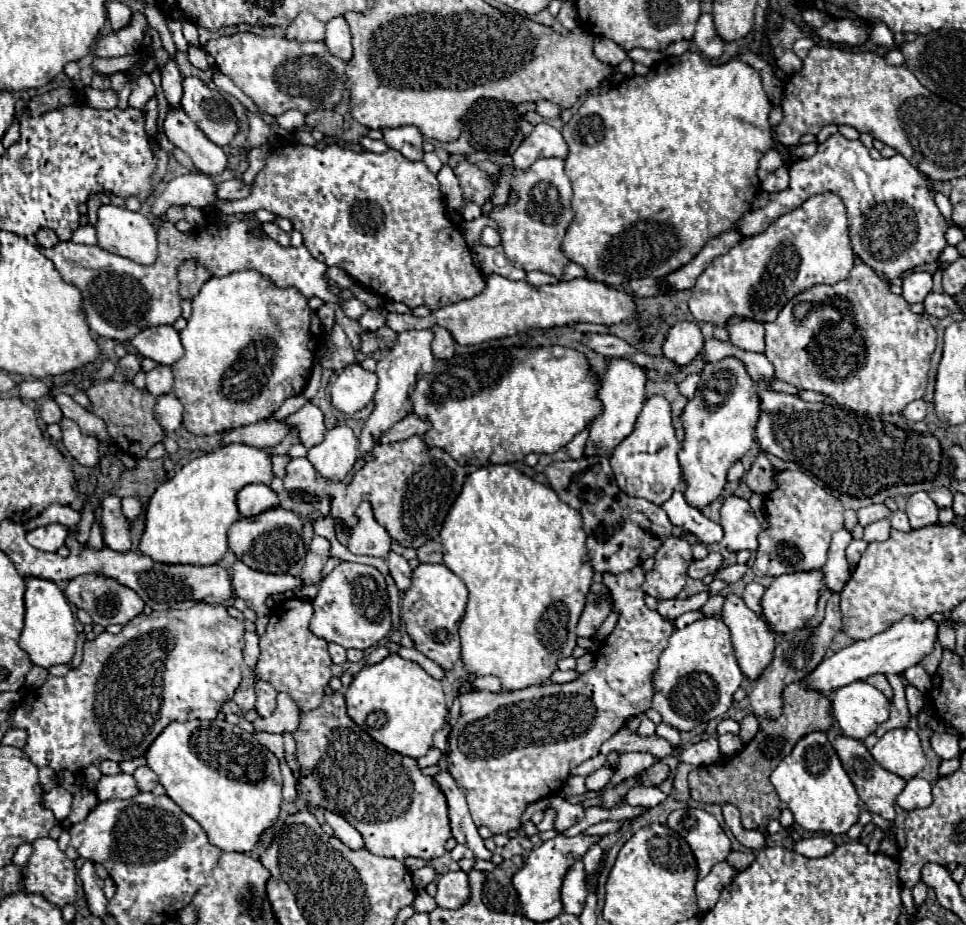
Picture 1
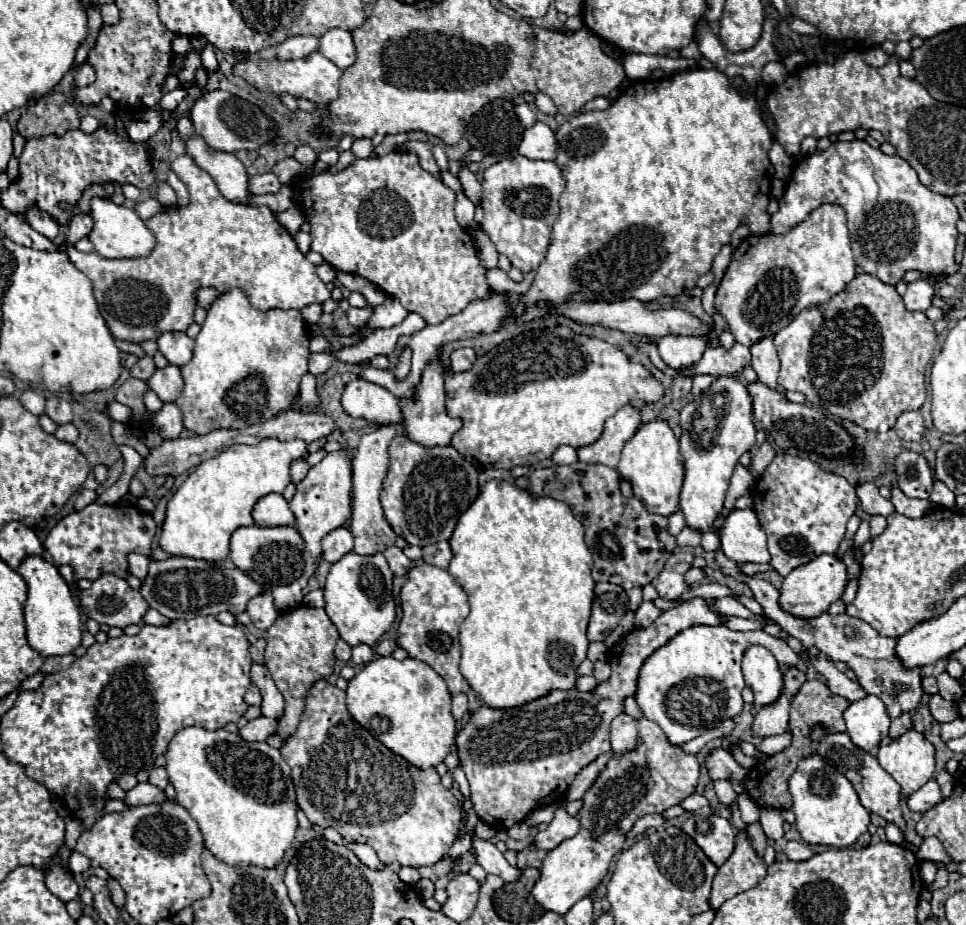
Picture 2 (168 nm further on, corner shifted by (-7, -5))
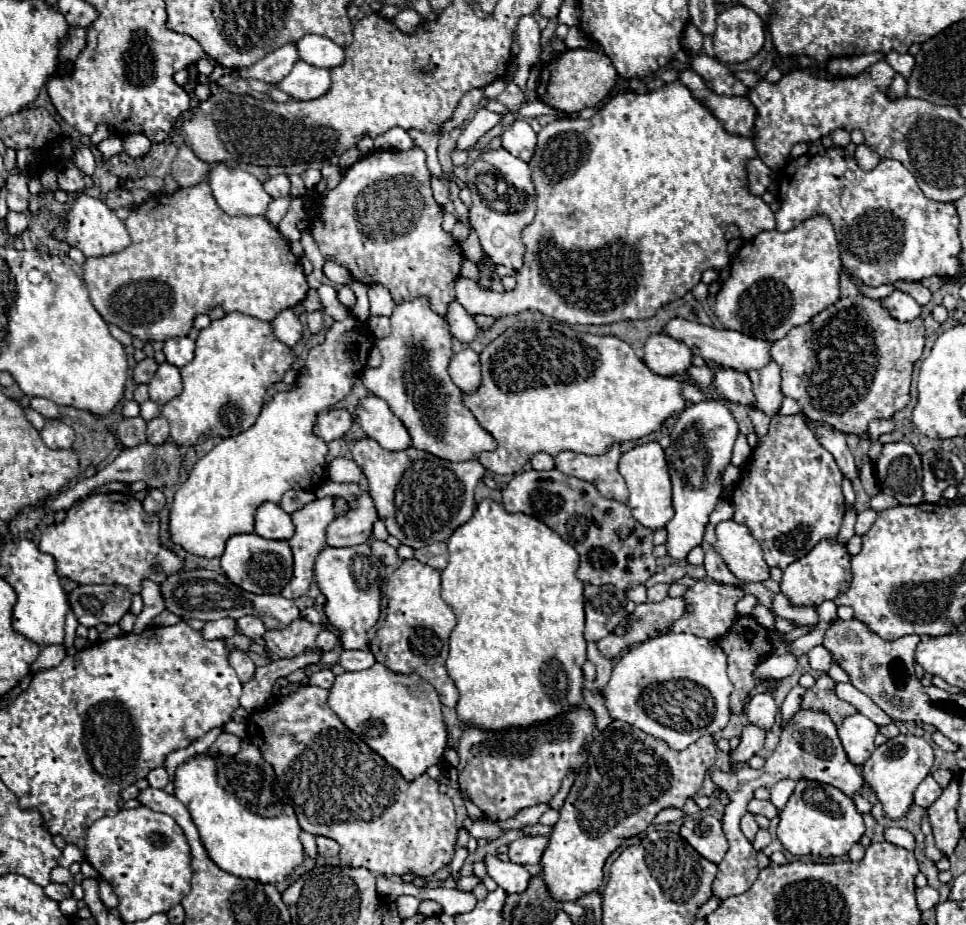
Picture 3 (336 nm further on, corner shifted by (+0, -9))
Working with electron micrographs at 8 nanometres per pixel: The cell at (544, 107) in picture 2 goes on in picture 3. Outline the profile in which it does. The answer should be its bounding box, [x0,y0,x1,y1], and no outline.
[514,16,540,90]

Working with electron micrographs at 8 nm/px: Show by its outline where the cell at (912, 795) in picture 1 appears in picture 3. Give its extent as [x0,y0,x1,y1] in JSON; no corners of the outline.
[914,774,942,808]

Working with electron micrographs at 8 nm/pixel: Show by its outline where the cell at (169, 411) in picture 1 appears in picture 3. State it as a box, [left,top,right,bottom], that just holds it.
[146,416,170,444]

